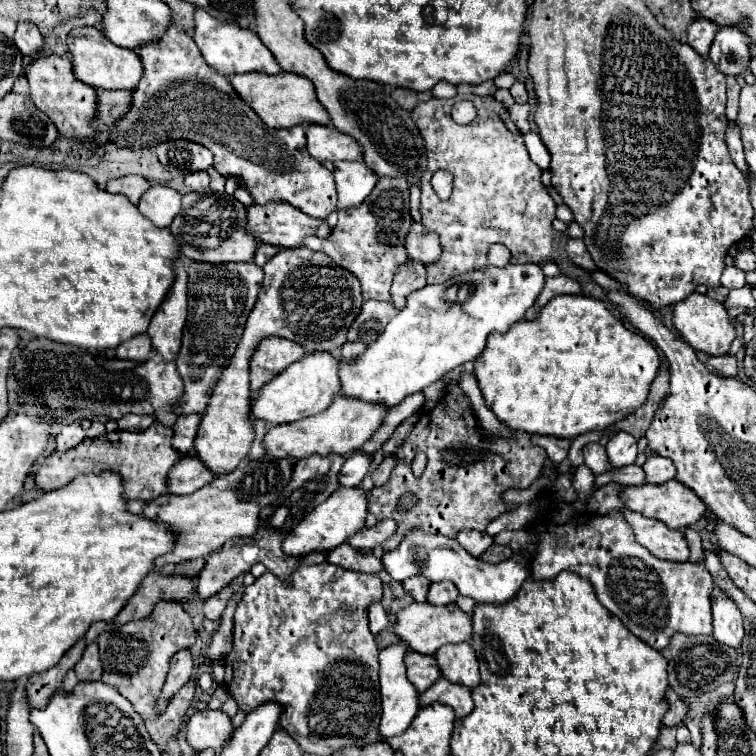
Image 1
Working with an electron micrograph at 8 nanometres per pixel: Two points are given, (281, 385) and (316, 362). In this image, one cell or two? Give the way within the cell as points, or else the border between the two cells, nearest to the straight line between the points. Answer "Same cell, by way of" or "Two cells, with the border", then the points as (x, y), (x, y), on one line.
Same cell, by way of (298, 375)

